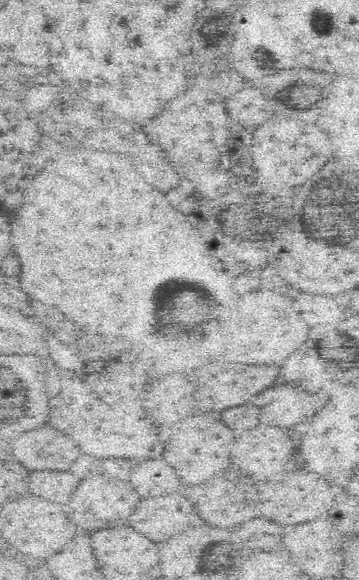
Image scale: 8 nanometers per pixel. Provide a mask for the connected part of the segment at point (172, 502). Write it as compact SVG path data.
M180 490L155 498L141 498L136 507L133 507L127 523L127 527L157 545L173 538L176 534L198 526L202 526L202 520Z

